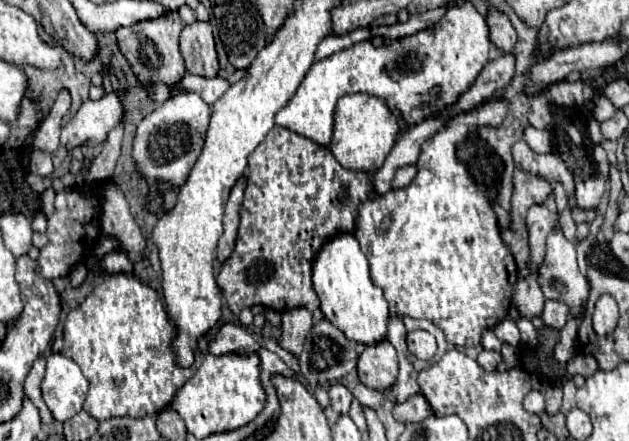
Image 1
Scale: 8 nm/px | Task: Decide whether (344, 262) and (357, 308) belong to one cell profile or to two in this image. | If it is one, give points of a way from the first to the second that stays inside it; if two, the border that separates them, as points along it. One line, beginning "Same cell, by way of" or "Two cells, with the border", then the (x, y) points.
Same cell, by way of (340, 273)

